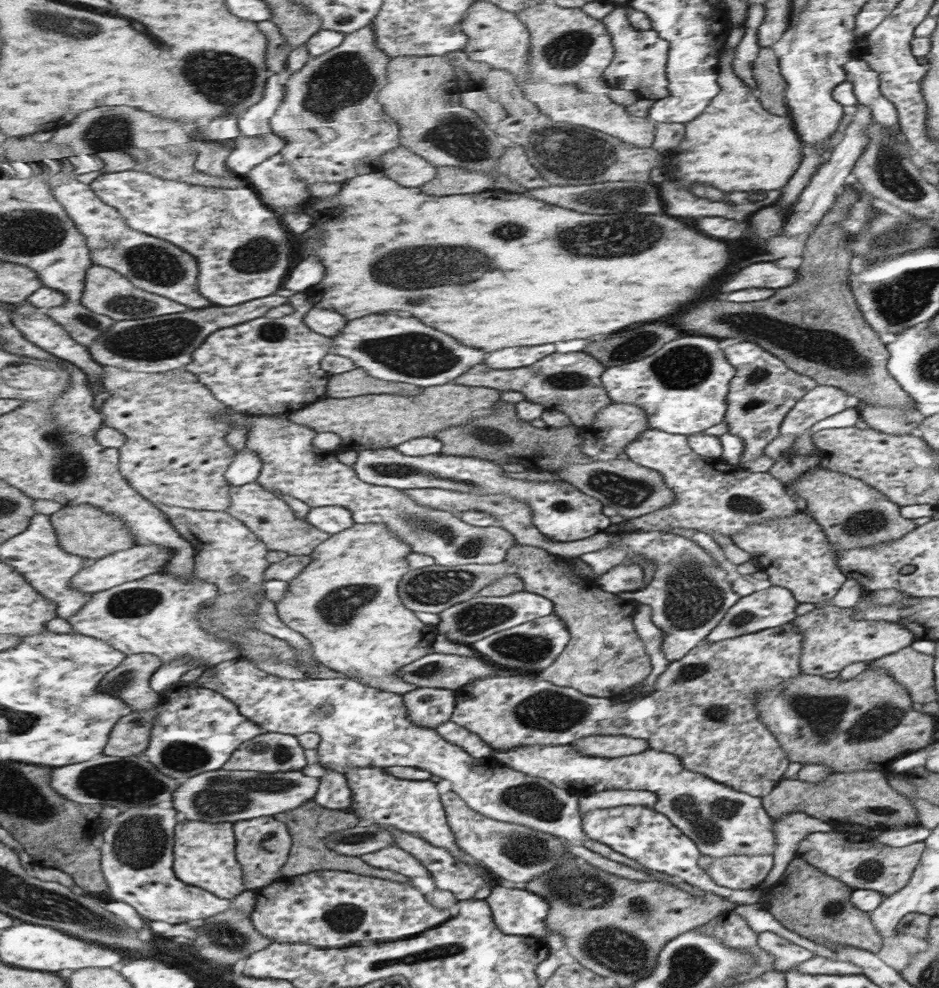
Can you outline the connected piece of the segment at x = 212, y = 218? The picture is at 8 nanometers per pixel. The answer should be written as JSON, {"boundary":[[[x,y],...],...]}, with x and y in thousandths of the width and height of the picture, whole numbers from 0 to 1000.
{"boundary":[[[144,172],[105,177],[96,188],[105,200],[130,215],[140,231],[179,243],[208,259],[212,265],[213,295],[227,309],[250,311],[292,299],[311,273],[308,259],[310,253],[316,255],[316,247],[308,241],[310,237],[306,235],[298,217],[285,210],[266,188],[250,191],[216,189],[188,182],[171,182],[170,179]]]}

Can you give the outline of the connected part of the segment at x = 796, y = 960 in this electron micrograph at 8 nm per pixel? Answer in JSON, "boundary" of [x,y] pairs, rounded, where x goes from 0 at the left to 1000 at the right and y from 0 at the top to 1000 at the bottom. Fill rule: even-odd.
{"boundary":[[[809,943],[807,945],[807,955],[812,961],[821,965],[825,972],[825,982],[835,983],[843,978],[857,974],[865,969],[864,964],[849,955],[845,955],[837,949],[832,949],[824,943]]]}

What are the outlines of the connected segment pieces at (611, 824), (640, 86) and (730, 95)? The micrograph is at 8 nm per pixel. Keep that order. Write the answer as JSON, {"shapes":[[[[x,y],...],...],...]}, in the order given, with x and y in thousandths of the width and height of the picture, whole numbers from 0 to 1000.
{"shapes":[[[[666,815],[639,818],[624,822],[621,828],[622,841],[629,850],[649,856],[651,860],[675,870],[689,881],[696,881],[712,887],[722,886],[727,893],[732,893],[737,898],[742,897],[752,904],[764,906],[785,916],[806,915],[809,909],[810,901],[807,899],[776,901],[776,899],[764,897],[753,888],[750,881],[743,878],[741,872],[744,862],[740,853],[720,836],[717,836],[707,824],[698,822],[692,817]]],[[[657,5],[641,18],[641,23],[650,33],[654,52],[652,60],[644,68],[641,79],[651,90],[662,89],[679,93],[686,98],[710,99],[712,79],[709,77],[709,61],[712,59],[712,45],[695,29],[676,30],[668,20],[665,5]]],[[[772,50],[766,57],[765,86],[766,93],[756,101],[755,105],[742,117],[736,121],[736,126],[728,127],[729,138],[723,144],[723,148],[717,156],[708,156],[708,160],[721,162],[717,168],[715,180],[721,182],[721,186],[729,192],[738,186],[757,186],[759,190],[768,194],[798,194],[798,192],[821,193],[834,190],[842,180],[851,162],[853,162],[853,148],[842,132],[840,119],[824,117],[824,114],[817,113],[807,99],[807,94],[801,92],[796,85],[792,85],[785,75],[778,70],[781,63],[781,50]]]]}

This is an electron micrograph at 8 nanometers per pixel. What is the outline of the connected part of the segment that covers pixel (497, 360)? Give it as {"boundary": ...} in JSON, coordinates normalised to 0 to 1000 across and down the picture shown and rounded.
{"boundary":[[[578,348],[578,350],[557,350],[557,352],[536,352],[531,356],[521,358],[517,364],[519,370],[527,374],[538,374],[538,372],[557,372],[574,366],[576,362],[593,356],[593,348]]]}

